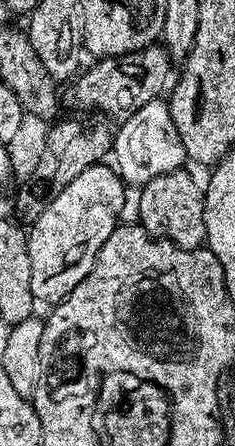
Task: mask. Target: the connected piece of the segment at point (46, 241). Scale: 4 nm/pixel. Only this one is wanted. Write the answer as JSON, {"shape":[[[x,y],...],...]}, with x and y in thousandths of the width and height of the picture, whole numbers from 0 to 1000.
{"shape":[[[426,363],[379,372],[379,381],[345,381],[345,390],[328,390],[328,399],[311,399],[311,408],[294,408],[294,417],[277,417],[277,426],[260,426],[209,462],[191,462],[174,489],[145,493],[115,520],[123,599],[140,603],[153,675],[183,679],[187,673],[200,686],[247,682],[302,657],[328,632],[345,632],[345,623],[362,623],[362,614],[379,614],[379,605],[396,605],[396,587],[430,552],[447,552],[447,534],[464,534],[464,525],[481,525],[489,509],[515,500],[506,473],[523,466],[523,428],[532,415],[502,383],[468,365]]]}

